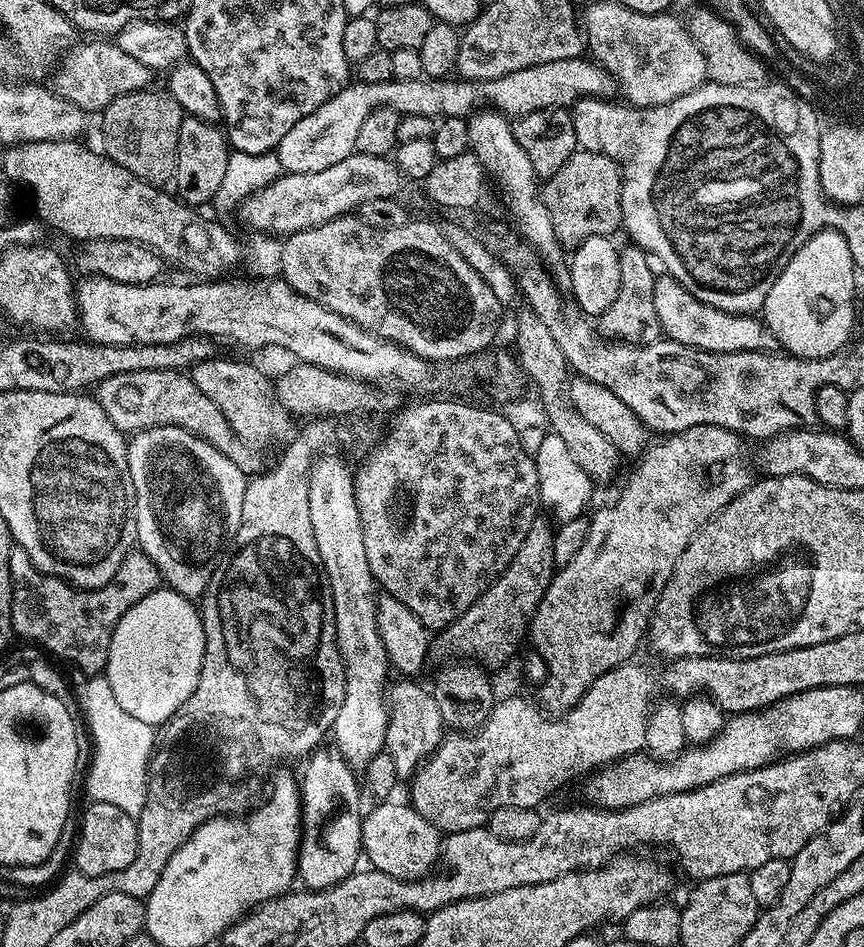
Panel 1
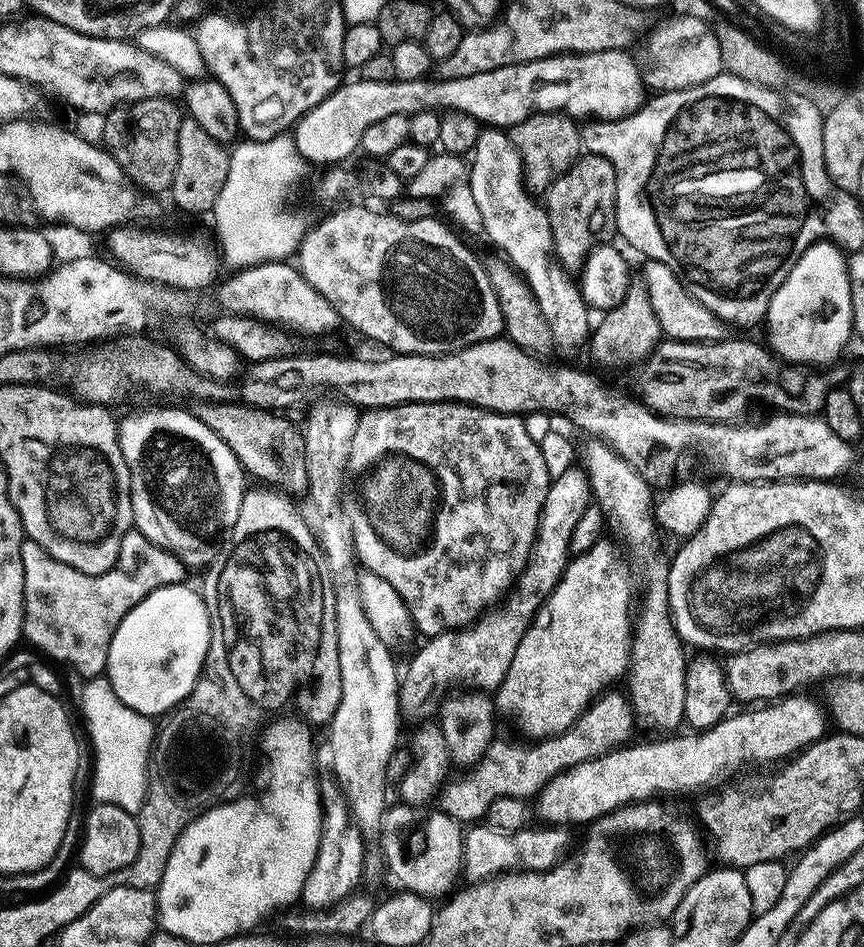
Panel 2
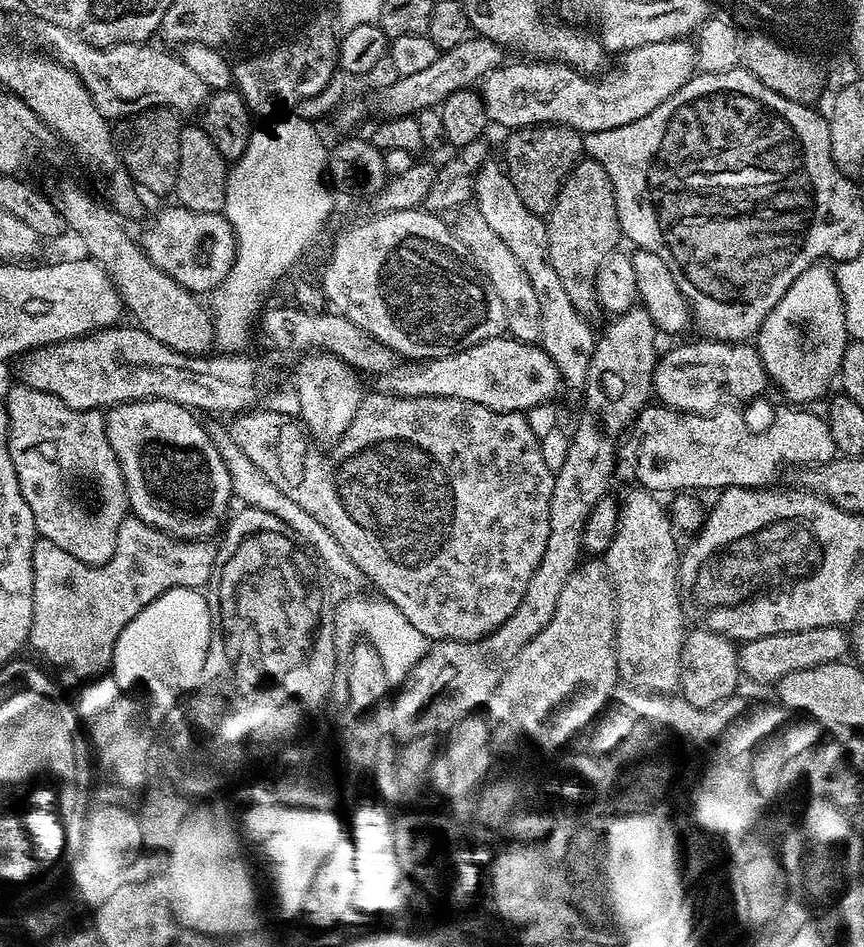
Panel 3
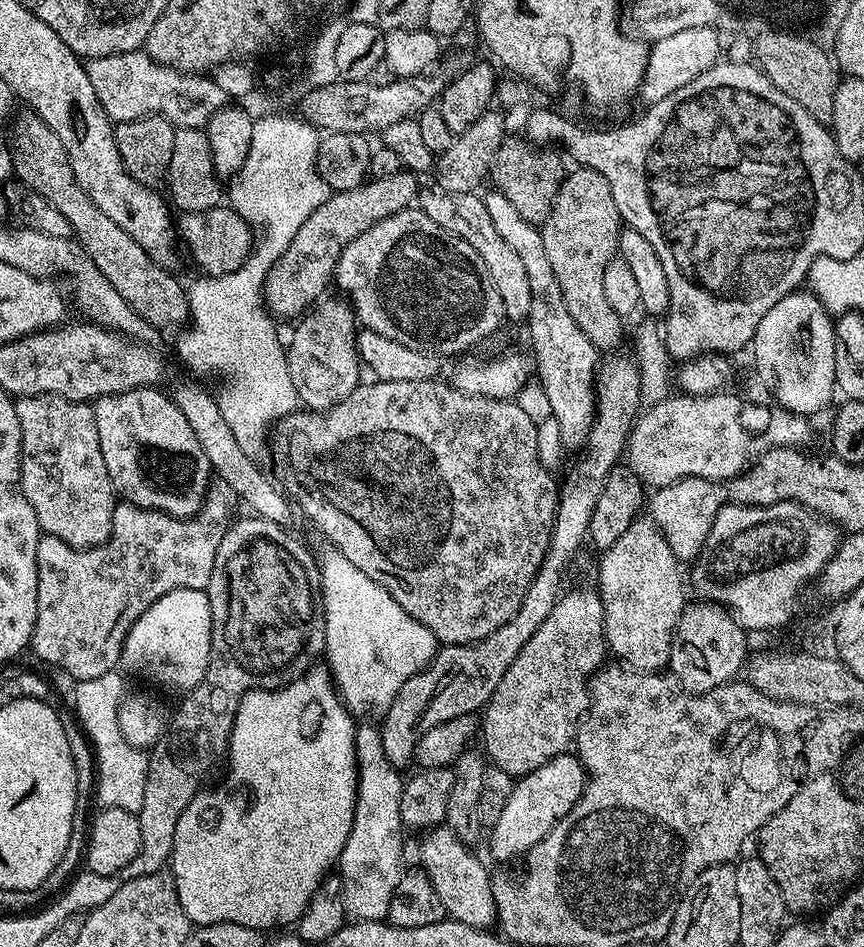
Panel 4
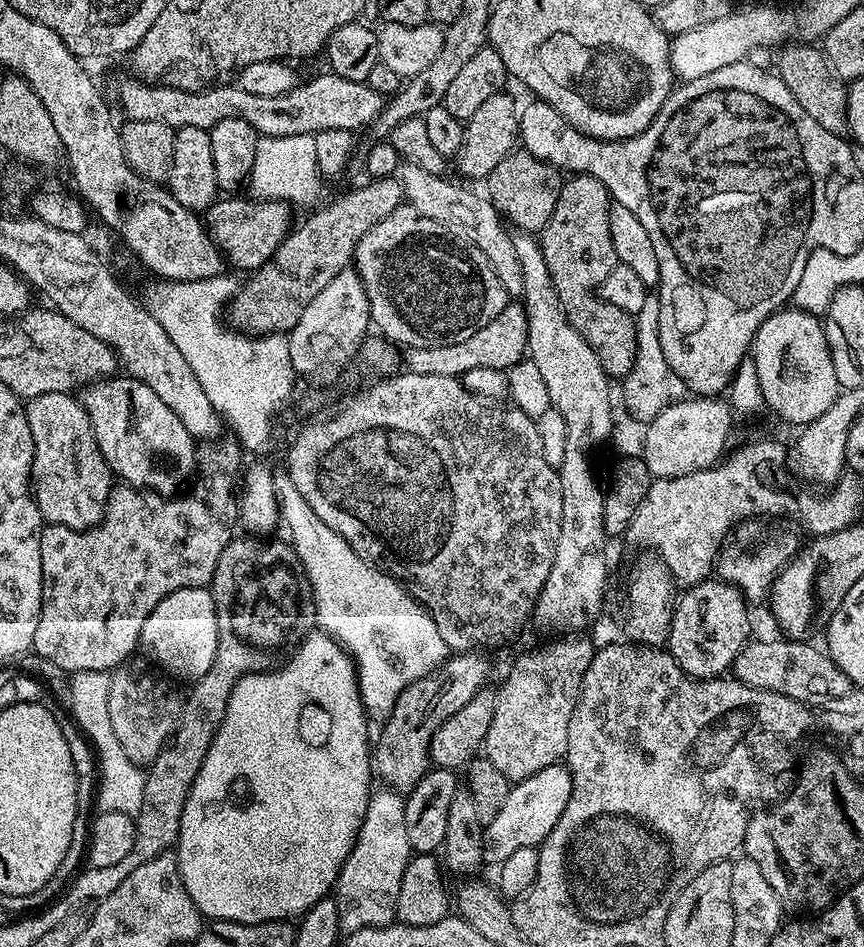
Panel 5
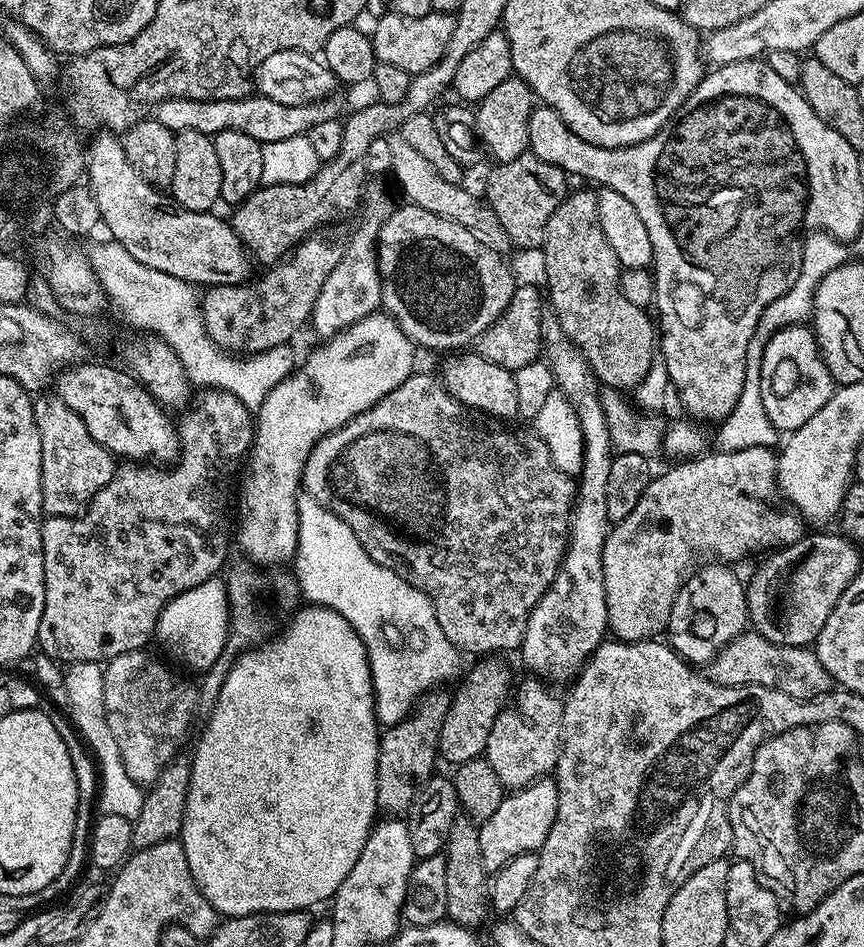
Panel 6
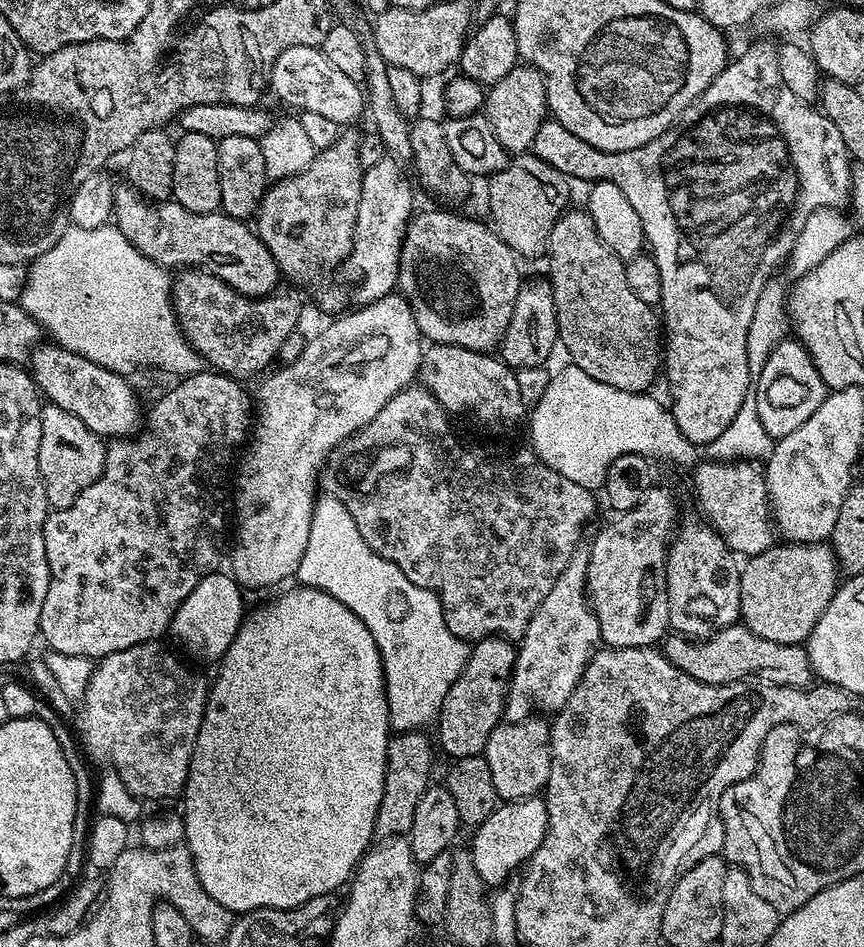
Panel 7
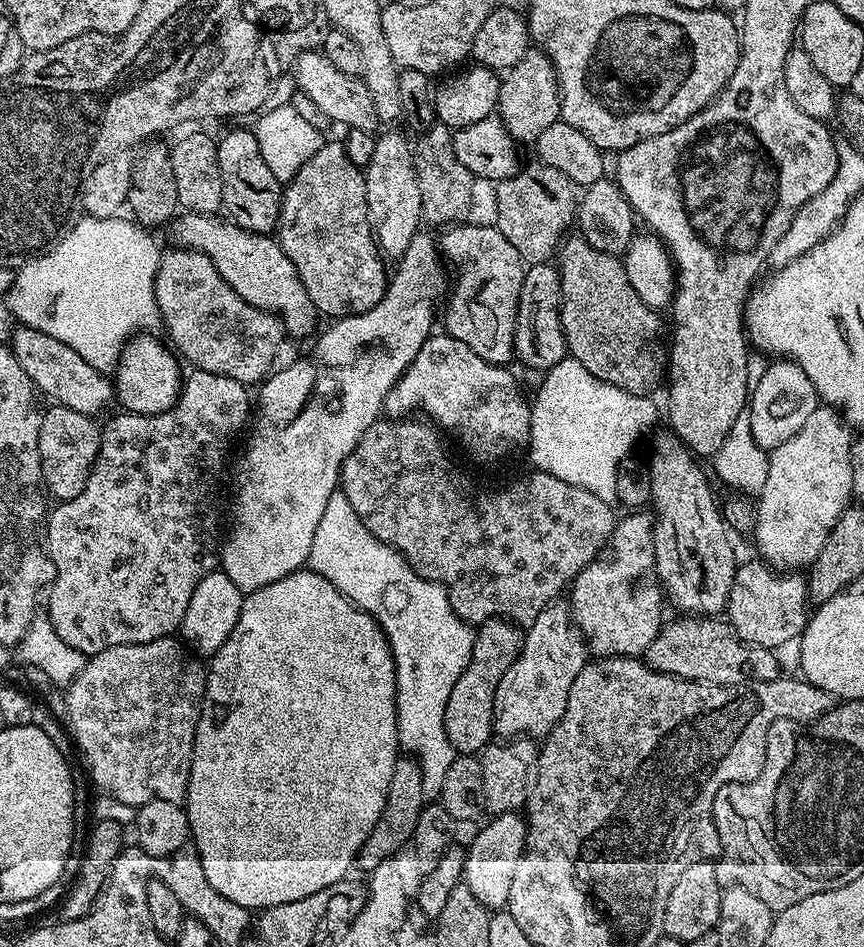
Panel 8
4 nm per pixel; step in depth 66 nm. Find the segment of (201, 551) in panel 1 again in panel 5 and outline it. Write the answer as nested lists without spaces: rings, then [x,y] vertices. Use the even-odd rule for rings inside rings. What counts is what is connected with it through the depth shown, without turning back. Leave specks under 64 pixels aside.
[[[117,374],[84,385],[78,399],[88,412],[98,450],[102,450],[108,469],[113,477],[120,479],[121,476],[127,487],[151,490],[171,498],[197,475],[197,441],[192,439],[186,426],[178,422],[178,414],[174,414],[150,386]]]

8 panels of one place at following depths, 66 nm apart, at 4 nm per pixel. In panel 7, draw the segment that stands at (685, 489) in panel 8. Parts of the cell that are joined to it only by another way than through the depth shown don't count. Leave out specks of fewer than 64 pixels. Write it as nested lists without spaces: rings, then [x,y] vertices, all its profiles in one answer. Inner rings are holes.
[[[707,522],[679,525],[668,545],[668,622],[673,633],[707,638],[740,620],[740,569],[737,557]]]

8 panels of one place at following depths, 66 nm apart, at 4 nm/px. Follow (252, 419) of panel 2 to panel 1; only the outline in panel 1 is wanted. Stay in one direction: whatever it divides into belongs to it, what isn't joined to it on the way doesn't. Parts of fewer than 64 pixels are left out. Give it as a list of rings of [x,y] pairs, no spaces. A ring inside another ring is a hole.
[[[170,369],[138,370],[132,373],[116,373],[95,385],[94,398],[106,410],[106,418],[114,422],[114,426],[125,434],[141,432],[154,426],[178,426],[200,436],[214,450],[226,454],[245,474],[256,474],[261,471],[261,453],[252,445],[246,444],[242,438],[234,434],[226,414],[198,390],[191,375],[187,371]]]

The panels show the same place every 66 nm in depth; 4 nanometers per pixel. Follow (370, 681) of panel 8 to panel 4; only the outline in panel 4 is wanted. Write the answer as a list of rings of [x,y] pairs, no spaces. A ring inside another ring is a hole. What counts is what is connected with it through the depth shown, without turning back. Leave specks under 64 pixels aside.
[[[313,666],[303,676],[296,677],[283,688],[254,688],[240,700],[234,718],[234,726],[228,743],[226,765],[228,776],[220,780],[213,788],[201,787],[200,791],[182,810],[182,818],[178,818],[178,830],[174,830],[174,846],[170,861],[170,875],[176,882],[178,902],[182,902],[182,910],[193,925],[221,924],[230,922],[238,926],[250,926],[261,930],[276,928],[279,924],[295,925],[300,915],[306,910],[310,898],[316,893],[321,882],[333,871],[339,861],[342,850],[346,846],[346,838],[352,829],[352,819],[356,809],[356,738],[358,729],[353,713],[340,699],[335,680],[327,667]]]

